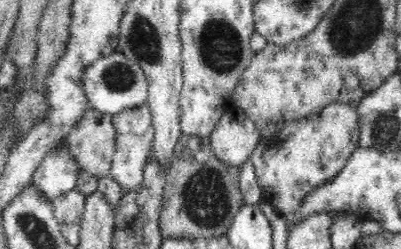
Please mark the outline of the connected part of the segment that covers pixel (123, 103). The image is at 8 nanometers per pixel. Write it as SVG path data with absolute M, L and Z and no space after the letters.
M120 52L103 57L96 60L94 64L90 64L84 72L82 82L89 106L104 114L115 115L124 110L136 108L147 100L148 82L146 82L146 73L138 64L128 60Z

